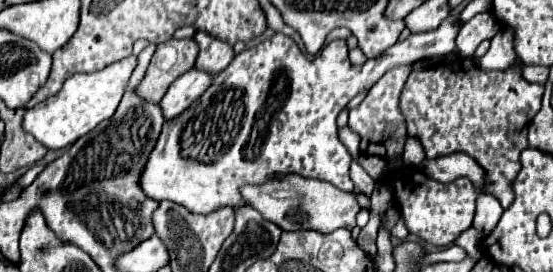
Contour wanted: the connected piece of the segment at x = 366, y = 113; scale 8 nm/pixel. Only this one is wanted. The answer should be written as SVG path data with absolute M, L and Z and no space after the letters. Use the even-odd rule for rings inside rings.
M401 65L401 67L393 67L391 71L387 71L367 93L367 97L363 99L363 103L355 109L349 111L349 129L361 135L361 151L367 155L379 155L379 157L399 157L403 153L403 145L405 145L405 137L407 137L407 129L405 129L405 119L399 111L399 93L407 81L411 73L409 65Z

